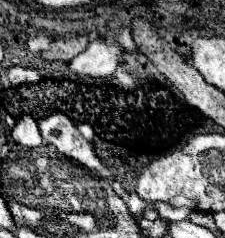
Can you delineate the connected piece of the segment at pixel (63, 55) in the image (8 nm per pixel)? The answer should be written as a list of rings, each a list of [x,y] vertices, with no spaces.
[[[74,37],[74,39],[66,39],[66,41],[52,41],[50,51],[44,51],[44,59],[60,59],[60,61],[72,61],[76,55],[80,55],[82,51],[86,51],[88,47],[88,37]]]

